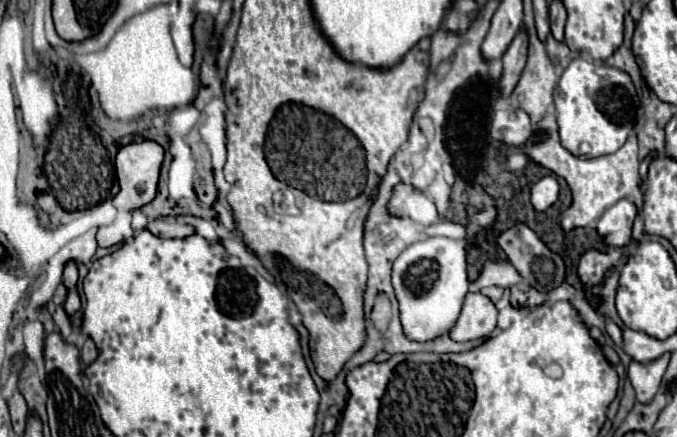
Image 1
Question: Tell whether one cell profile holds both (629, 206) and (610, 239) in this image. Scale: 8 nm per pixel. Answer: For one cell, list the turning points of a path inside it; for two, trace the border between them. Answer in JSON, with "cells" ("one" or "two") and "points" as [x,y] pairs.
{"cells":"one","points":[[620,209],[620,234]]}

